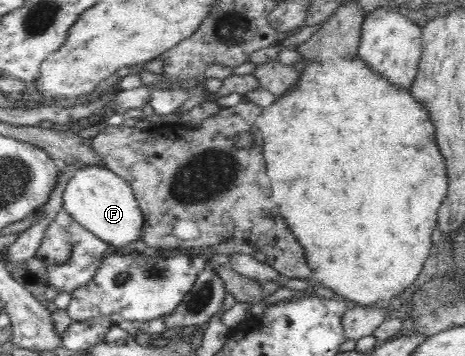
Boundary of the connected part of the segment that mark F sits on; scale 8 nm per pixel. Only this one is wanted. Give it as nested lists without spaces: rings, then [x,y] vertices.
[[[87,164],[73,172],[62,195],[64,210],[99,239],[128,250],[131,241],[140,239],[144,217],[132,187],[105,164]]]

